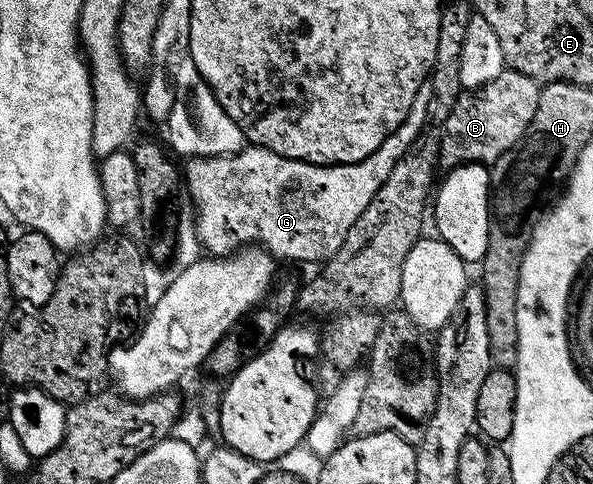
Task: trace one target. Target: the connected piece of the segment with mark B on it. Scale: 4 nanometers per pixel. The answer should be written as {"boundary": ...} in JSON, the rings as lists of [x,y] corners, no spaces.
{"boundary":[[[505,67],[498,79],[490,79],[490,83],[482,87],[461,92],[440,137],[439,164],[455,167],[497,161],[507,149],[518,143],[518,139],[522,139],[526,127],[530,127],[530,119],[534,119],[534,111],[538,111],[541,88],[541,82],[530,79],[530,75]]]}

